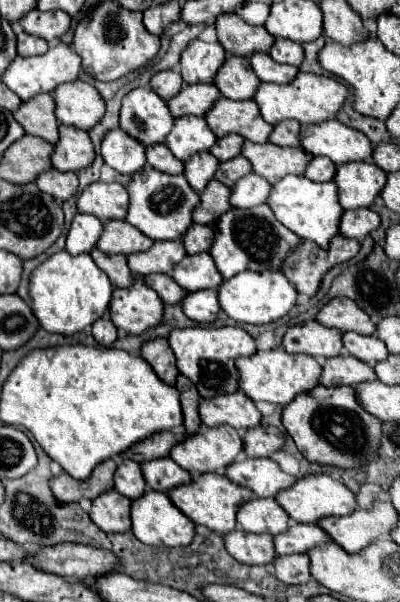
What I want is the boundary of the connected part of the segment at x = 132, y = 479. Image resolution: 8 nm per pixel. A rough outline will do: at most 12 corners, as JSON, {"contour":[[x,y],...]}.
{"contour":[[123,460],[115,470],[115,490],[137,500],[147,490],[141,464]]}

